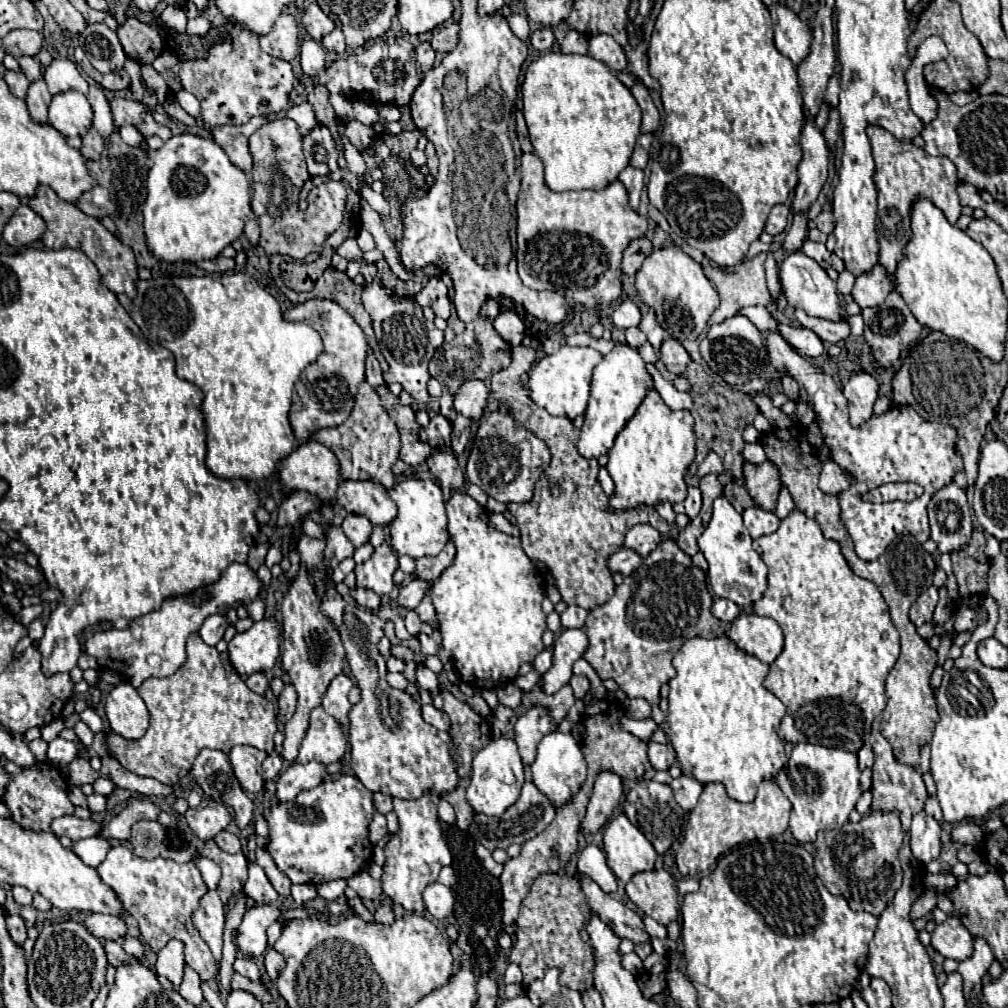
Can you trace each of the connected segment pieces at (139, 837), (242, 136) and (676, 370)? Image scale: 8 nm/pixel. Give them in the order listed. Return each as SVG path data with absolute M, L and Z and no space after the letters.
M137 821L133 825L131 845L133 845L133 851L143 859L165 857L177 863L185 863L191 859L191 853L187 849L175 851L165 845L165 827L159 821Z
M253 117L245 125L215 127L211 135L213 135L213 141L229 155L231 163L249 175L251 173L251 153L247 149L247 139L251 133L255 133L265 123L267 123L267 117Z
M677 339L663 341L659 353L661 353L661 361L665 363L669 373L673 373L673 375L683 375L687 365L691 363L689 353L685 351L685 347Z

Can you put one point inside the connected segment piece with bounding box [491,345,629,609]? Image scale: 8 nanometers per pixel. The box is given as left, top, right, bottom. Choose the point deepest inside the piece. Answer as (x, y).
(566, 526)

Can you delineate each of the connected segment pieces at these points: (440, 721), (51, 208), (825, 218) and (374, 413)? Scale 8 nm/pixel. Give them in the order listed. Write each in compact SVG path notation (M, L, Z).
M423 705L423 719L425 719L429 725L433 725L433 727L437 727L437 729L441 729L441 731L449 731L449 729L451 729L449 717L447 717L443 711L435 709L433 705Z
M47 185L37 187L35 195L29 199L29 207L37 215L41 215L41 219L47 225L47 231L41 237L41 241L45 243L47 249L59 249L59 247L83 249L83 253L87 253L87 257L97 265L97 269L103 277L103 285L107 285L107 289L111 289L117 295L125 293L129 299L135 299L135 295L137 295L135 283L137 283L139 275L137 275L137 261L135 261L133 249L123 245L113 233L109 233L99 223L99 219L85 215L81 209L75 209L73 203L67 203L61 197L57 197L57 193Z
M823 210L815 220L820 231L830 234L835 228L835 218L831 211Z
M363 381L358 387L355 397L355 407L351 417L333 429L319 429L313 437L315 441L327 445L341 463L341 479L361 479L361 481L375 481L381 483L385 489L395 487L395 475L393 465L399 459L399 431L397 425L391 421L387 411L381 405L381 399L367 381Z

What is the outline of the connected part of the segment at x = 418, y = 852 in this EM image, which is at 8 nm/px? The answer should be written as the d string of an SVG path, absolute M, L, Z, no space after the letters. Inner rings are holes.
M425 793L423 797L415 801L407 799L393 799L393 809L399 817L399 833L391 835L387 847L385 847L385 865L383 865L383 893L393 899L393 903L399 903L403 909L411 913L423 913L425 905L421 899L423 889L437 881L437 875L441 867L451 865L453 857L446 839L439 827L439 817L437 817L437 799L431 793Z

